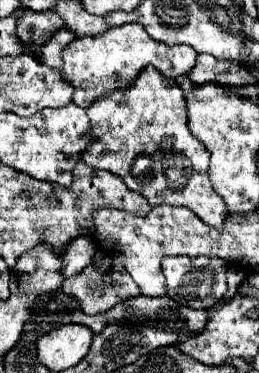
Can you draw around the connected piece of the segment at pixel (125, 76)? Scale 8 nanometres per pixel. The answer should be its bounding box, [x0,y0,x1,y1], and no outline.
[63,24,197,108]

